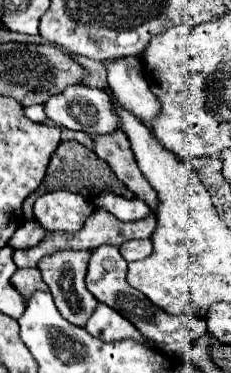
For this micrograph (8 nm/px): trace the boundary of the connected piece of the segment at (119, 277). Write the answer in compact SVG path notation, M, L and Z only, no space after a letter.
M97 246L95 250L91 250L87 276L85 276L87 290L99 302L115 308L121 316L125 316L133 326L137 326L137 330L145 338L153 340L163 352L183 354L195 338L199 338L207 332L203 318L193 318L193 316L185 316L185 314L183 316L169 316L163 310L159 310L157 306L153 306L139 290L135 290L133 286L127 284L125 274L127 274L127 262L119 254L119 248L115 248L115 246Z

